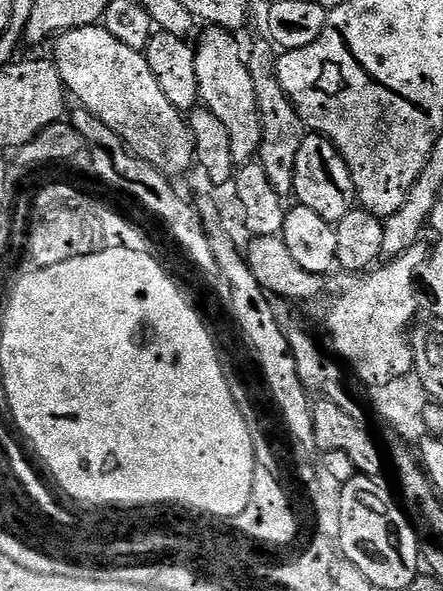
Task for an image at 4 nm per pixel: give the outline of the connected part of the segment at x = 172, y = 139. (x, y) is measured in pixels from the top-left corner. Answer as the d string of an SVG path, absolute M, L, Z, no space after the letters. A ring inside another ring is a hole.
M94 24L60 33L55 37L55 44L54 63L60 71L67 91L79 107L85 108L90 114L106 122L106 126L110 126L114 134L124 139L124 143L131 148L135 156L150 162L165 176L177 178L176 176L182 175L188 167L193 167L196 150L189 121L177 110L174 102L170 102L170 98L162 94L162 86L158 86L158 78L154 70L150 70L150 62L143 51L126 46L126 42L118 42L114 34Z

